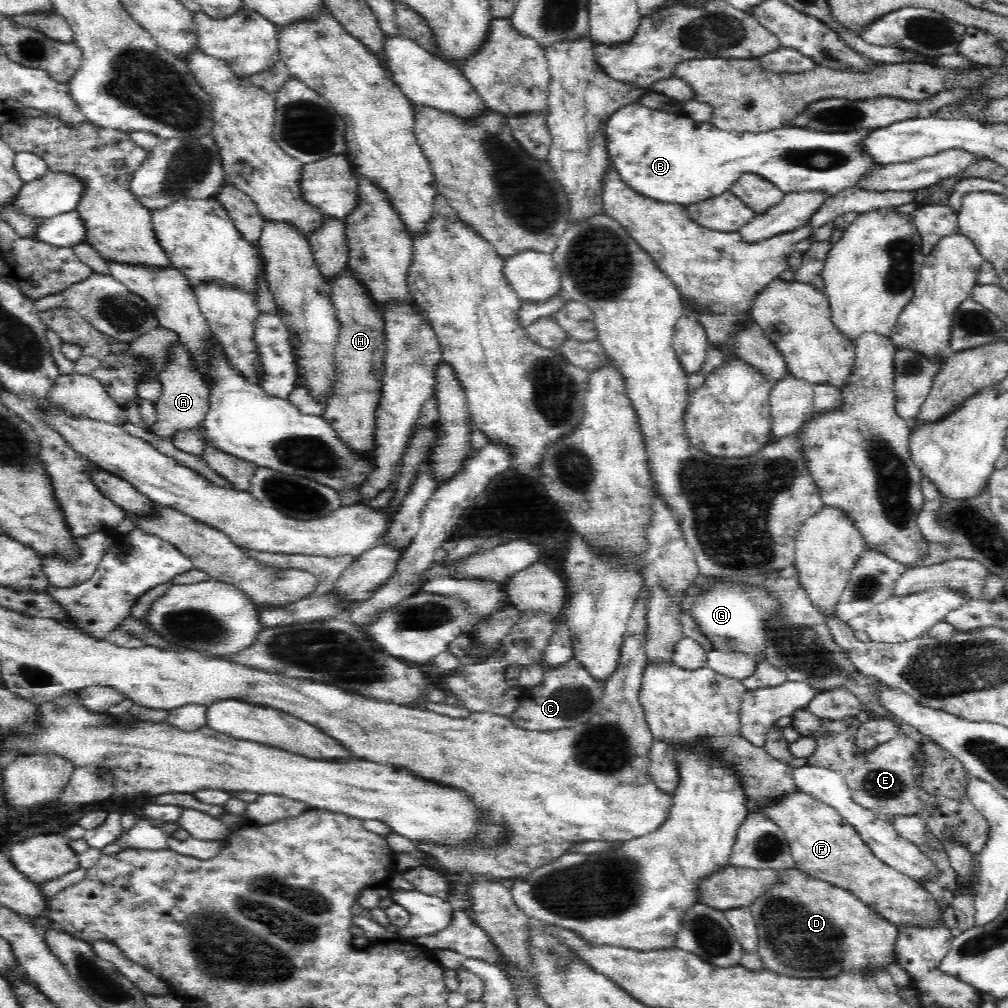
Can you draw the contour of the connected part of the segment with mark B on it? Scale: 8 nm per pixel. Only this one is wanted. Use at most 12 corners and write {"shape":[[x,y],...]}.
{"shape":[[636,102],[612,171],[686,208],[747,175],[837,194],[874,166],[868,131],[738,132]]}

